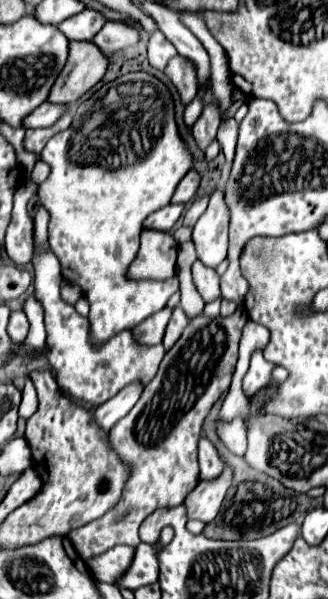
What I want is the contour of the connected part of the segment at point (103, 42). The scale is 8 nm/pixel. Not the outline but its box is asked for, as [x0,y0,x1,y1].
[92,21,138,55]

